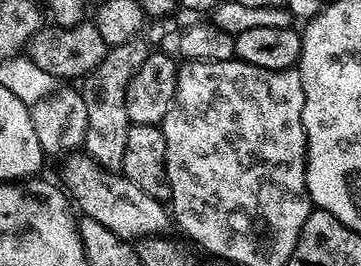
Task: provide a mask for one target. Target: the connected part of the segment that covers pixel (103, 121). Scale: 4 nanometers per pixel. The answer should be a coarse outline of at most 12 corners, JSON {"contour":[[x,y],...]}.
{"contour":[[143,38],[108,47],[81,80],[85,151],[123,167],[125,90],[145,62]]}

